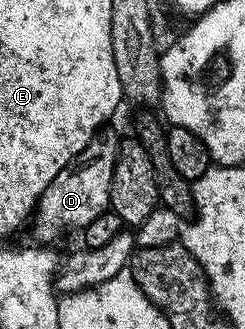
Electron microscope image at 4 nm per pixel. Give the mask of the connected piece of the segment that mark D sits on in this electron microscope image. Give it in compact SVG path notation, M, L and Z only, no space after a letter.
M104 128L101 135L93 137L72 165L63 167L63 171L51 179L47 191L43 191L37 200L37 208L31 217L33 237L37 240L34 242L53 243L56 237L63 236L68 229L84 231L91 219L99 219L99 215L110 208L109 196L113 186L119 136L109 128Z

